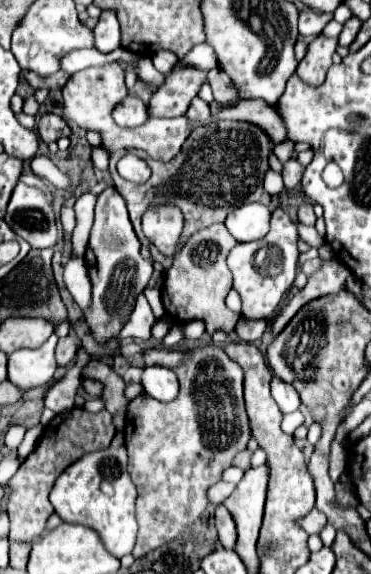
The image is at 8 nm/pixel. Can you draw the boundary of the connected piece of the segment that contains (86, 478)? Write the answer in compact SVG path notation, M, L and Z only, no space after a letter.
M115 436L111 446L93 454L85 454L73 466L69 466L55 482L51 490L51 504L63 522L85 524L99 532L105 548L121 558L133 552L137 536L135 520L135 500L137 490L123 470L123 438Z

